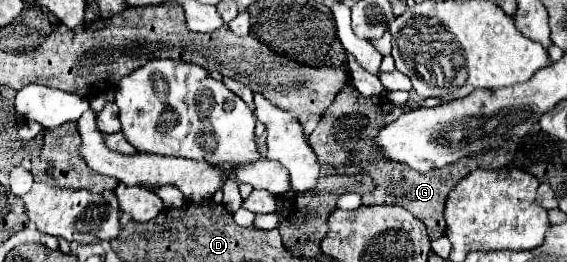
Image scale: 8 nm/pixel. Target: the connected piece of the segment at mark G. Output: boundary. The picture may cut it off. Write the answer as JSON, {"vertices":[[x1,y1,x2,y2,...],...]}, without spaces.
{"vertices":[[349,86,337,96,337,100,333,102,333,108,329,112,325,112,325,116,321,118,317,128,311,132,309,144,315,150,315,154,317,154,317,150,325,152,323,156,317,156,317,160,321,164,329,164,335,168,353,164,353,166,361,168,361,172,365,172,373,178,375,190,361,196,363,204,401,204,413,216,423,220,423,224,427,226,429,238,435,240,435,238,441,238,445,234,443,208,445,208,447,194,455,188,455,184,463,176,467,176,469,172,473,172,477,168,501,170,501,168,509,166,513,156,515,156,517,144,513,140,509,140,509,144,505,144,505,146,487,150,487,152,477,154,477,156,465,156,465,158,461,158,461,160,457,160,445,168,439,168,433,172,417,172,417,170,409,168,407,164,387,160,385,154,381,152,381,148,377,146,379,130,385,128,387,122,395,122,401,114,403,114,403,108,391,104,385,96,365,98,353,86]]}

